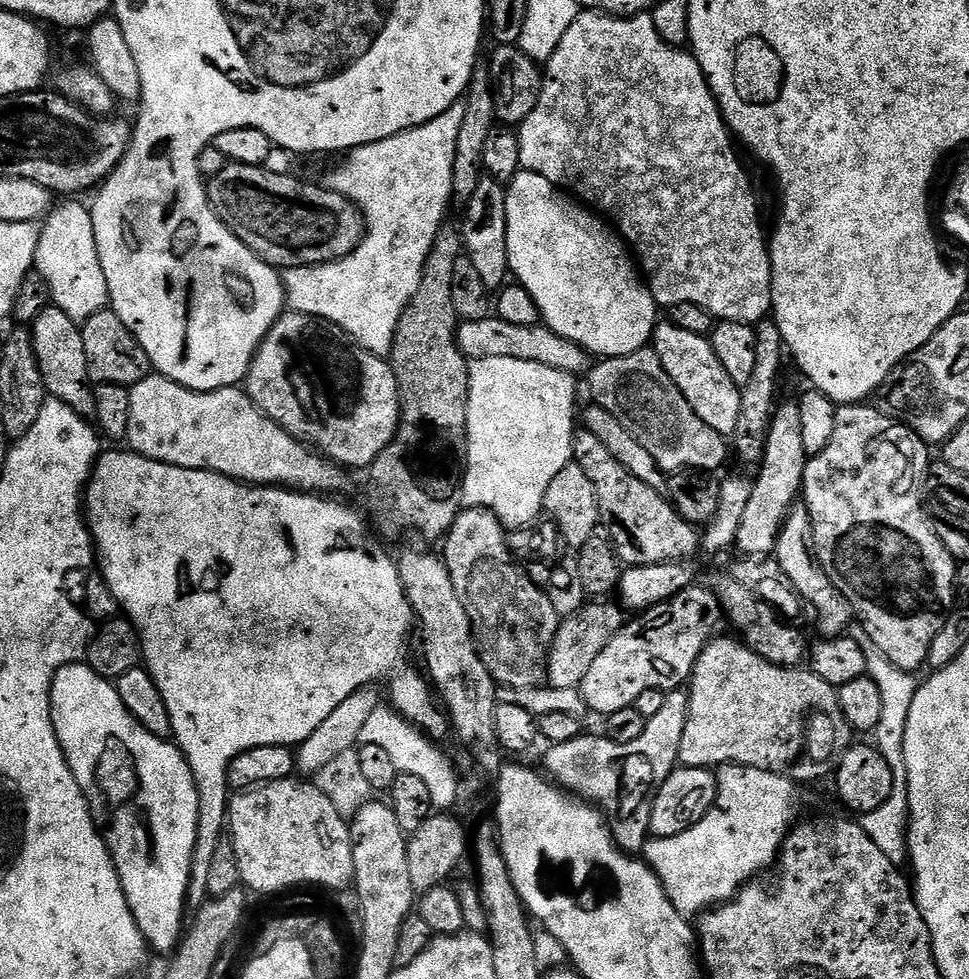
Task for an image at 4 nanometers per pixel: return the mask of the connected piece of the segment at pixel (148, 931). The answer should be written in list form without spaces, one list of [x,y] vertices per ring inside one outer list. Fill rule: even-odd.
[[[86,662],[62,666],[52,679],[52,725],[69,770],[84,791],[92,819],[102,829],[104,844],[116,867],[122,894],[144,935],[145,945],[156,952],[175,953],[186,928],[184,908],[192,873],[192,855],[198,830],[200,799],[194,774],[175,743],[150,734],[122,706],[113,681],[103,680]]]

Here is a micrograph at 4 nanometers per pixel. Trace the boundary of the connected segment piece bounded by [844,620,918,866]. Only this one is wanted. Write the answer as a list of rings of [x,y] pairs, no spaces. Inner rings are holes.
[[[852,620],[850,622],[847,628],[844,628],[844,634],[861,647],[862,654],[866,658],[866,674],[881,691],[881,721],[878,722],[878,726],[872,733],[872,738],[874,746],[889,763],[891,774],[894,777],[890,797],[886,798],[886,802],[882,806],[878,806],[878,810],[863,813],[858,822],[866,830],[866,834],[874,842],[874,846],[878,846],[878,850],[882,850],[882,854],[886,854],[886,858],[890,858],[890,862],[900,866],[906,860],[906,833],[908,830],[906,800],[902,795],[902,782],[907,781],[908,778],[905,764],[905,730],[910,706],[916,697],[918,682],[913,673],[901,670],[886,658],[886,654],[871,641],[870,634],[866,633],[865,627],[859,621]]]

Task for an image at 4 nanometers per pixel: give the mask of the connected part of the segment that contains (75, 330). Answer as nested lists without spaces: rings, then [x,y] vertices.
[[[55,306],[47,307],[37,314],[36,321],[30,325],[33,350],[40,364],[45,393],[53,399],[66,402],[85,419],[91,419],[95,417],[96,407],[88,378],[86,354],[82,346],[81,325],[66,314],[62,314],[62,310],[58,310]]]

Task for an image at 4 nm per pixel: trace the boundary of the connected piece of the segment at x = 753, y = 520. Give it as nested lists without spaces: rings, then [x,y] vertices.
[[[784,401],[773,412],[771,426],[768,428],[764,458],[758,465],[760,477],[755,477],[753,493],[746,505],[745,514],[738,526],[735,547],[740,547],[745,557],[764,558],[775,553],[776,540],[784,520],[792,511],[804,487],[804,468],[808,464],[802,437],[802,421],[799,419],[798,402]]]

